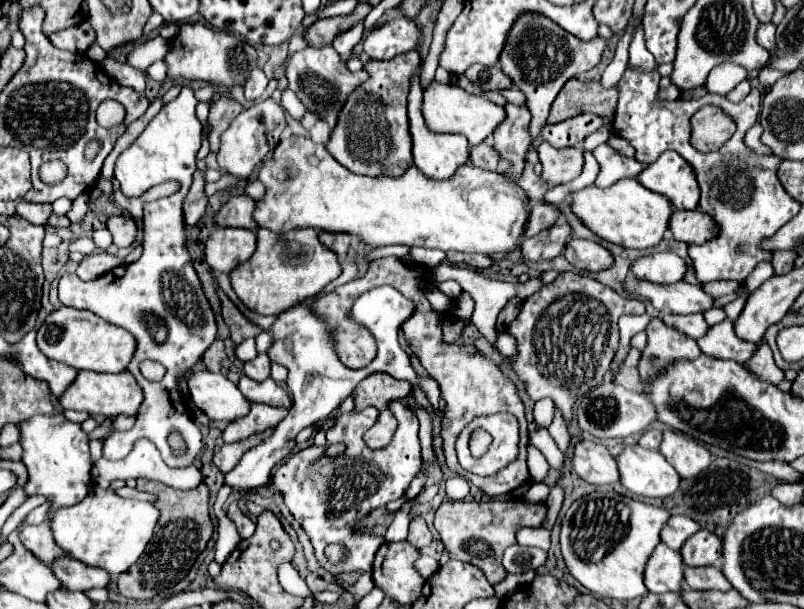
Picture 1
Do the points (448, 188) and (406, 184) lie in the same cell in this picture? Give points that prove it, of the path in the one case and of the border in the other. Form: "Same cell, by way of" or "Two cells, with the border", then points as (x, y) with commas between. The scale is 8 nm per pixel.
Same cell, by way of (427, 193)

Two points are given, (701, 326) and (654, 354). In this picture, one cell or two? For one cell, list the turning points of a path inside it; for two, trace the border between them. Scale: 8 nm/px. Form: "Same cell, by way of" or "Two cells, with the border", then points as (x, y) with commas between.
Two cells, with the border (661, 317), (667, 325), (675, 327), (675, 329), (679, 329), (679, 331), (697, 340)

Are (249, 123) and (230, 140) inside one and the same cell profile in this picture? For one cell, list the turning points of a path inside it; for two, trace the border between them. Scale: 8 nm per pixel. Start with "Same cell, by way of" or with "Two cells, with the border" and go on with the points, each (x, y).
Same cell, by way of (239, 134)

